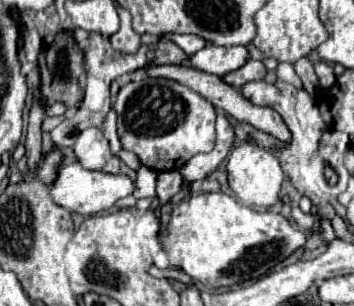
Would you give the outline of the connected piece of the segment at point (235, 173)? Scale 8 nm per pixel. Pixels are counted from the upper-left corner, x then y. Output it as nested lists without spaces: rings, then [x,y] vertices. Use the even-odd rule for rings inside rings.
[[[242,142],[228,156],[226,170],[228,170],[228,184],[236,192],[238,202],[242,206],[264,206],[264,208],[268,208],[280,200],[280,186],[284,182],[284,172],[280,168],[278,158],[272,156],[270,150],[260,148],[258,144],[252,144],[252,142]]]

